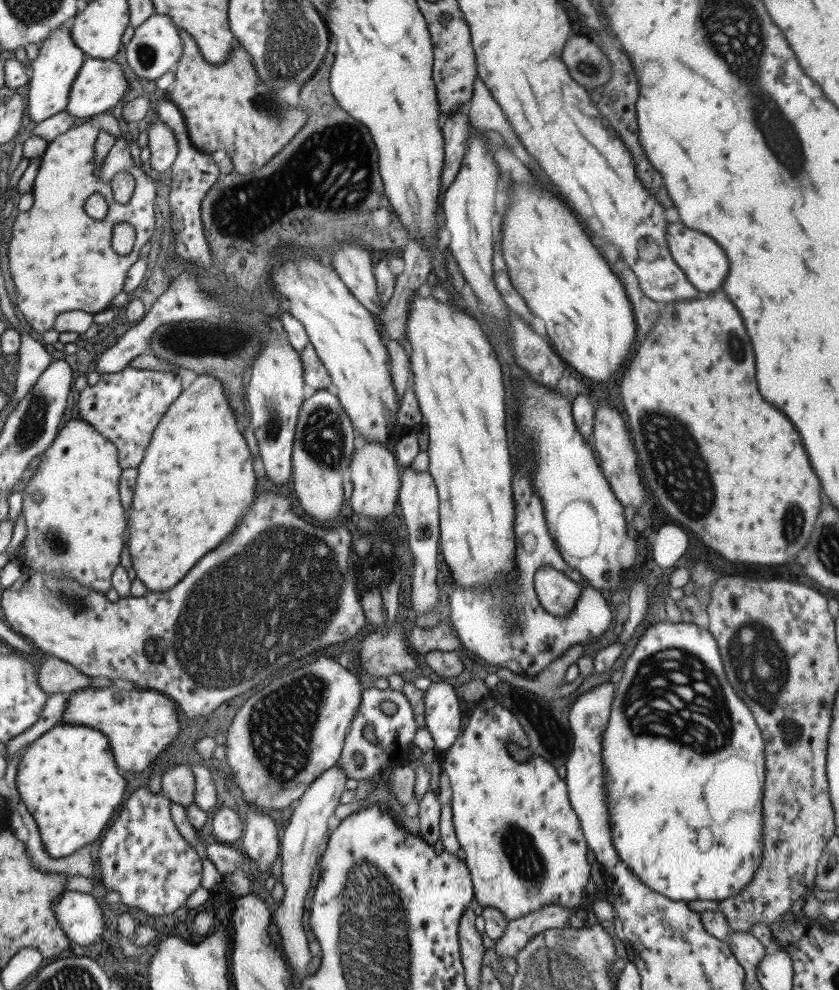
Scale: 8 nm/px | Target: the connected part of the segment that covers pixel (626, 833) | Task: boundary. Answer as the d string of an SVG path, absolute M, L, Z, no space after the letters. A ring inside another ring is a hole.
M660 621L648 627L623 667L624 674L622 674L622 680L617 683L608 726L604 729L602 738L605 796L607 796L611 837L616 852L620 860L627 864L640 882L647 884L652 890L667 896L670 900L721 901L737 895L744 887L747 887L748 883L751 883L763 853L763 790L766 784L766 773L765 744L760 727L748 706L734 694L730 682L726 680L726 672L716 639L709 630L695 623Z

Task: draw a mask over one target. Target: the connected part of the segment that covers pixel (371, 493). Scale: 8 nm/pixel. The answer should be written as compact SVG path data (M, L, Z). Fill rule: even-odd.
M364 442L353 450L349 464L349 479L352 481L353 492L349 499L350 506L358 514L368 516L372 520L384 522L394 512L399 502L399 490L403 475L396 465L395 456L376 442Z

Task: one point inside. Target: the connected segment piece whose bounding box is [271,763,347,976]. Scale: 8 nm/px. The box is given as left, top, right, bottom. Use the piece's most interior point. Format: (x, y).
(302, 840)

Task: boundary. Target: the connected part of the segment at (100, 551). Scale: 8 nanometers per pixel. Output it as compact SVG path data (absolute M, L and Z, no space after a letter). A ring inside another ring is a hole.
M72 418L64 424L64 427L57 432L50 447L42 454L41 462L30 478L26 488L23 490L23 504L21 506L21 514L24 515L26 523L26 536L17 553L17 559L25 566L26 571L34 574L43 574L44 572L55 572L59 578L69 578L77 580L79 584L86 588L91 588L96 592L107 593L111 588L111 576L114 569L120 566L120 552L124 550L124 530L127 527L127 516L124 506L120 501L120 493L118 492L120 475L123 468L119 465L117 449L111 440L108 440L100 431L97 431L88 421L84 419Z

